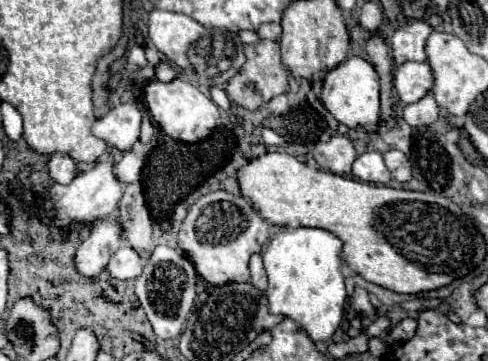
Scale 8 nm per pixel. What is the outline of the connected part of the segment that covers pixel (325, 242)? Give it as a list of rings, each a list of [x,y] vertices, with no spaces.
[[[284,228],[262,252],[268,274],[266,298],[270,314],[282,314],[294,320],[314,342],[328,340],[342,322],[346,288],[340,272],[340,248],[342,242],[328,230]]]

